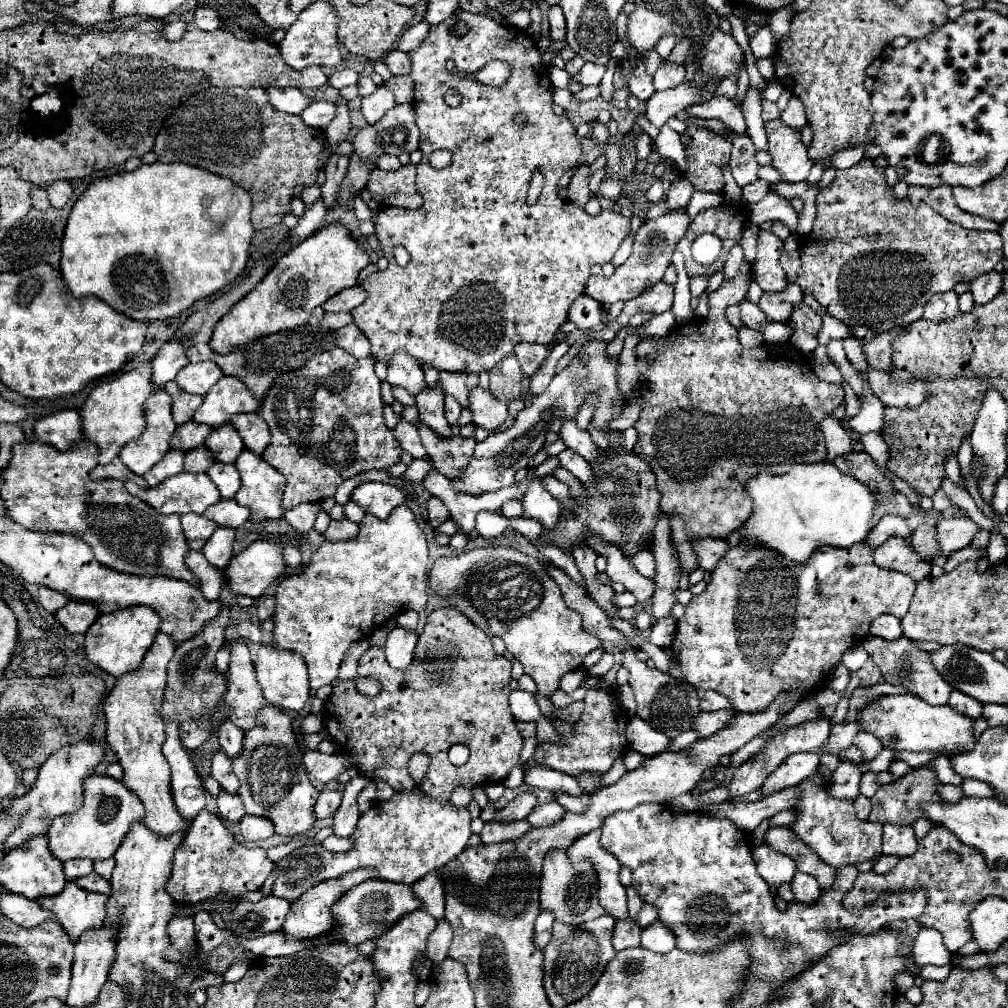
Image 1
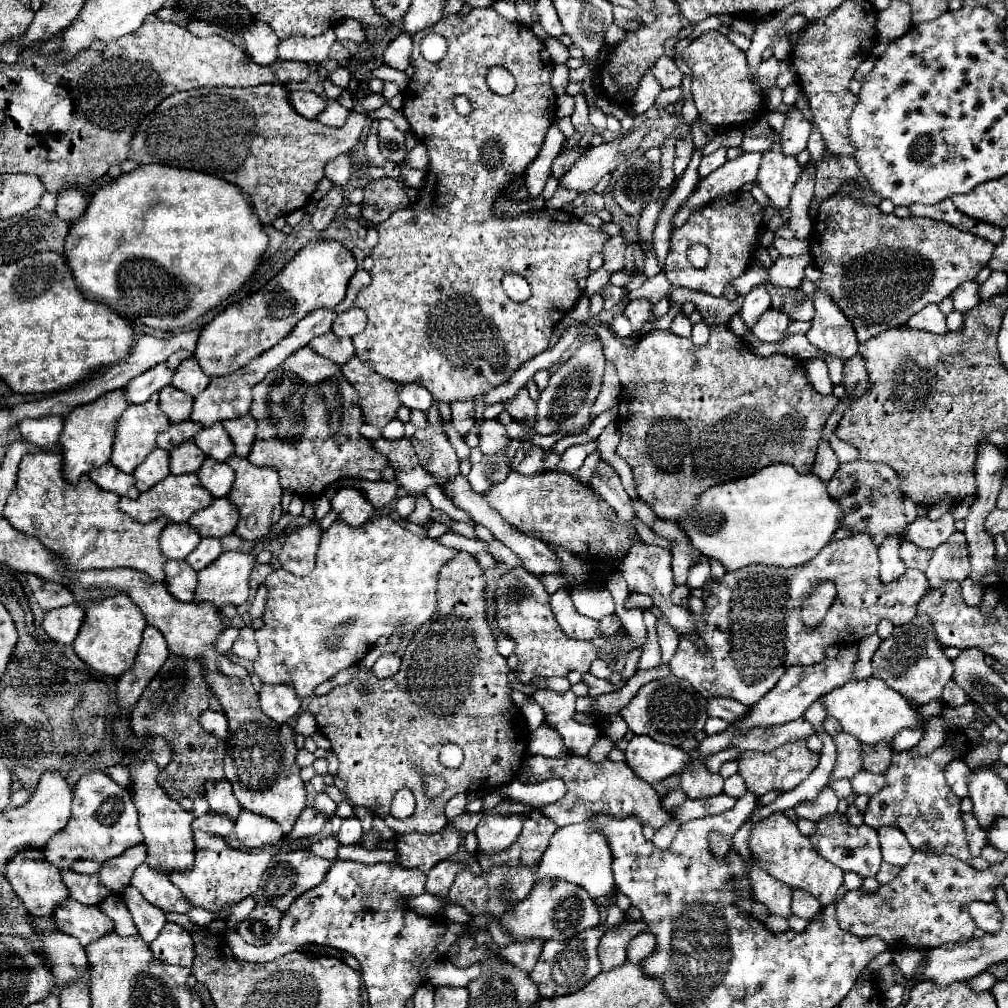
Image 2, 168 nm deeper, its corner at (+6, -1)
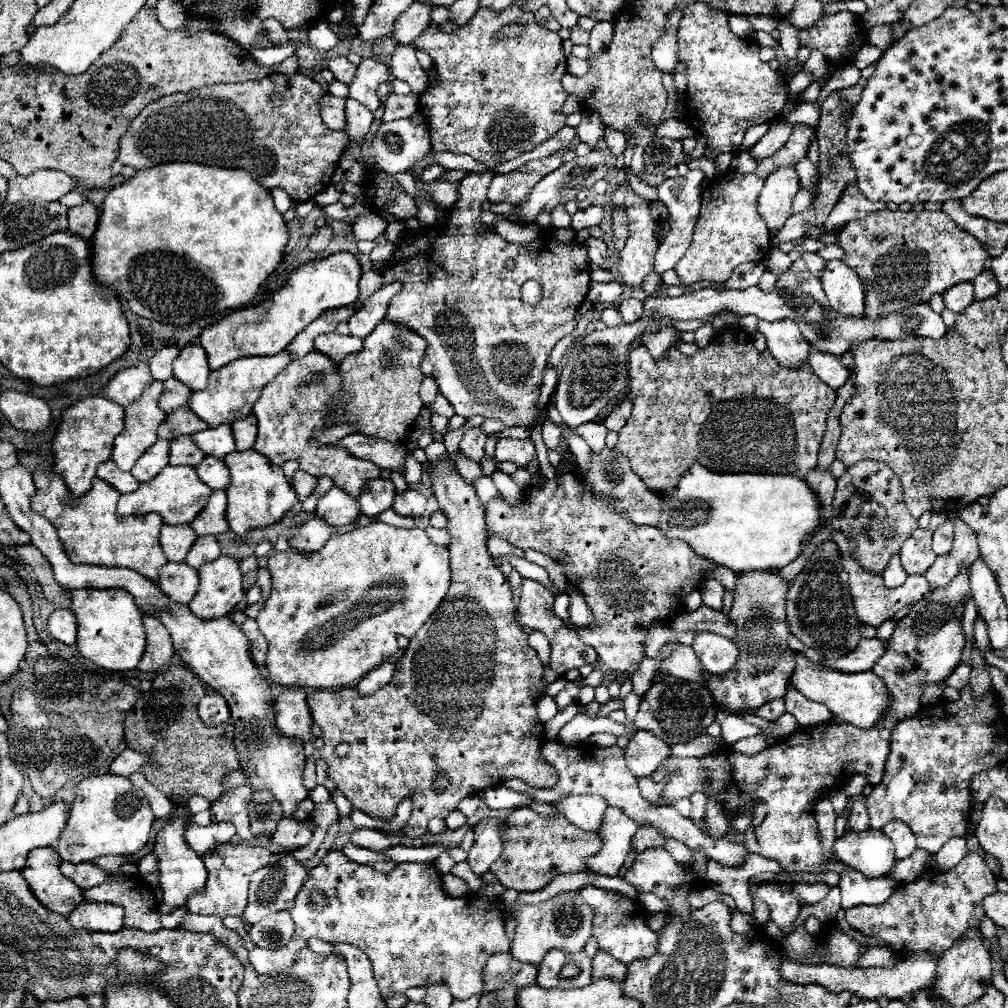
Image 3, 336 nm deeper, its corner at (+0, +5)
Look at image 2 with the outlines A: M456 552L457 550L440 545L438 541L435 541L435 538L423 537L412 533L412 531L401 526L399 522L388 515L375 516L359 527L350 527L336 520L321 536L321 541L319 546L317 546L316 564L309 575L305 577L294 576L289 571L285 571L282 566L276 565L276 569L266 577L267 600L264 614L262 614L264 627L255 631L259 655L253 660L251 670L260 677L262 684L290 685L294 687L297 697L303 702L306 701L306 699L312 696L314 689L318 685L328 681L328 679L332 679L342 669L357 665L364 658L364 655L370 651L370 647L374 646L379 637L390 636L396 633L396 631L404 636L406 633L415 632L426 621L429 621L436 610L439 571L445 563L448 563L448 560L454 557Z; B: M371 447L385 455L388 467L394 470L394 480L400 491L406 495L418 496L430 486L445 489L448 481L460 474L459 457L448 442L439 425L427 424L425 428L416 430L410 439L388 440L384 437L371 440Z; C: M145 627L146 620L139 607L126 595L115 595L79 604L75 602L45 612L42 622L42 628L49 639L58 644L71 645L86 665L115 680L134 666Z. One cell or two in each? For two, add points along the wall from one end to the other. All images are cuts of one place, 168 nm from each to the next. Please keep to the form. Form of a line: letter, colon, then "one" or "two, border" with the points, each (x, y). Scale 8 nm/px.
A: one
B: two, border (410, 439), (410, 444), (418, 462), (432, 476), (436, 485)
C: two, border (79, 604), (84, 614), (78, 632), (71, 644)

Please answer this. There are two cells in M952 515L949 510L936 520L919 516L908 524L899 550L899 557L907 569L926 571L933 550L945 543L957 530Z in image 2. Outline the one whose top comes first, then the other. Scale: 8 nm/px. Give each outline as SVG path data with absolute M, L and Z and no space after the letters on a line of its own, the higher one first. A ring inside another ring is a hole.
M949 510L939 519L929 519L928 516L919 516L913 523L909 523L902 539L911 541L918 547L934 550L945 543L956 532L953 513Z
M906 539L901 540L899 557L905 563L907 569L925 572L928 564L930 564L931 555L933 555L933 550L922 549Z

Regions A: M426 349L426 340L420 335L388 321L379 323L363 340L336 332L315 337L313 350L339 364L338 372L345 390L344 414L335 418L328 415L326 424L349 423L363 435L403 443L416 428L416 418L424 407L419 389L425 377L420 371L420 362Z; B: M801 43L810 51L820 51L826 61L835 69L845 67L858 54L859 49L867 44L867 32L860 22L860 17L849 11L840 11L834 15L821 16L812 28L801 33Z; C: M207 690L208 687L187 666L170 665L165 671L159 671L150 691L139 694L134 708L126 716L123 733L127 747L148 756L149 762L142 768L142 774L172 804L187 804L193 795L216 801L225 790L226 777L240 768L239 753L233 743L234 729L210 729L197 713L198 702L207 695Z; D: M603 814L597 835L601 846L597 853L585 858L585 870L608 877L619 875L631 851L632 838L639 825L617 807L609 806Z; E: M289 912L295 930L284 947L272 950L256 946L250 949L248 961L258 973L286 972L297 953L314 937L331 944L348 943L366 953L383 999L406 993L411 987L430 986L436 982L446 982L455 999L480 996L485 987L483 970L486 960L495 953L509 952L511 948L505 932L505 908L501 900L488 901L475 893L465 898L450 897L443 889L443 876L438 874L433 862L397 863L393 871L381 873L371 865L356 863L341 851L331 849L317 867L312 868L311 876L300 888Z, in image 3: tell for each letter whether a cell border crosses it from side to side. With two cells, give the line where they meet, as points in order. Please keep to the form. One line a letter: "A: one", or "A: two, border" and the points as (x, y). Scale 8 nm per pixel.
A: two, border (363, 340), (361, 348), (355, 352), (350, 352), (339, 364)
B: one
C: one
D: one
E: one

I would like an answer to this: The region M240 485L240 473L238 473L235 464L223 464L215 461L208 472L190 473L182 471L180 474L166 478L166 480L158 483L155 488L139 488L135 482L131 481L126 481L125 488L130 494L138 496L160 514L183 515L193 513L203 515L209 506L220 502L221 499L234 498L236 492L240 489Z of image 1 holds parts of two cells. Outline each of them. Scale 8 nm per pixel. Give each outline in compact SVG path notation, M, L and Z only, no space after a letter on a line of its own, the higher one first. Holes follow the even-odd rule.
M215 461L205 472L218 487L221 499L232 499L240 489L241 479L235 464L223 464Z
M182 471L180 474L166 478L166 480L158 483L155 488L146 487L146 489L139 488L135 482L126 481L125 488L130 494L138 496L138 498L152 506L152 508L154 508L156 512L160 512L160 514L183 515L193 513L203 515L209 506L213 506L221 500L218 487L214 485L214 482L210 480L206 473Z

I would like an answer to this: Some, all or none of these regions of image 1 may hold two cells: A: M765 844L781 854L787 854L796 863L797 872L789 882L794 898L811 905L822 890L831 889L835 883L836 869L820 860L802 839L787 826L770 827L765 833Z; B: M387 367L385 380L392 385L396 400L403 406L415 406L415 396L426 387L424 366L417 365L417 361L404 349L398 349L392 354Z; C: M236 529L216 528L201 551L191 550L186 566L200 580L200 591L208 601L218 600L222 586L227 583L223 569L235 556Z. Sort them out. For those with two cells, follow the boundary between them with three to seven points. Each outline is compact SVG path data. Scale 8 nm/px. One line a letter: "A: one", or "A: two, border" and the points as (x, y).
A: two, border (797, 871), (809, 873), (822, 889)
B: two, border (392, 387), (400, 385), (414, 397)
C: two, border (200, 551), (213, 565), (222, 569)

